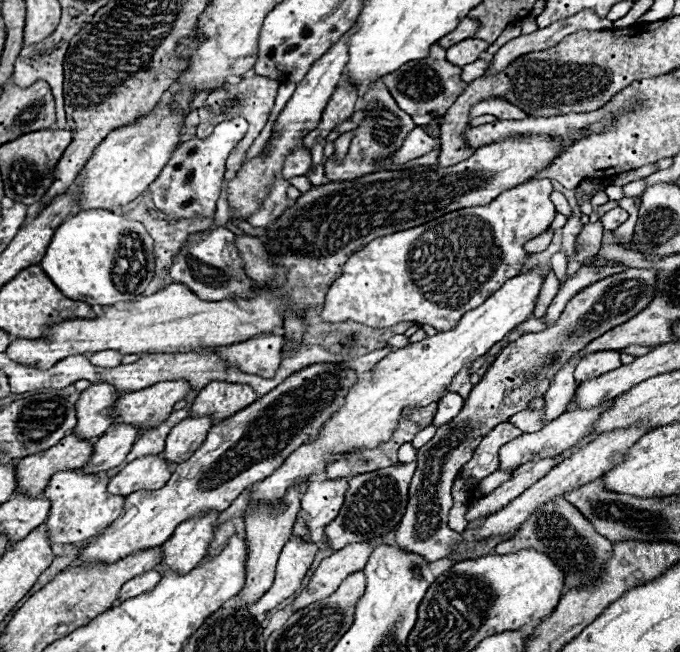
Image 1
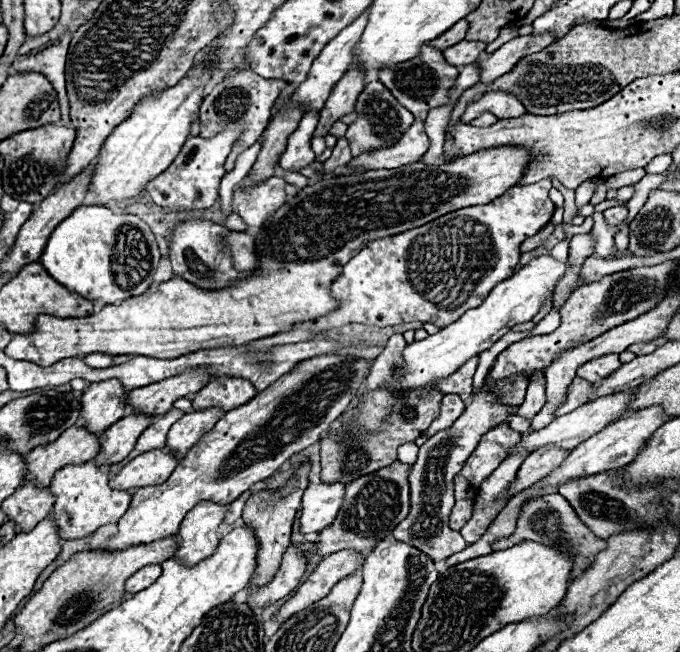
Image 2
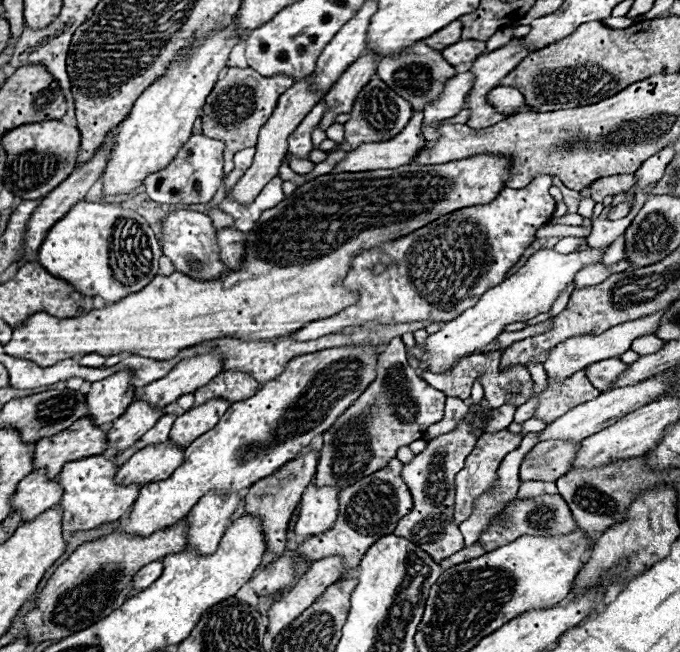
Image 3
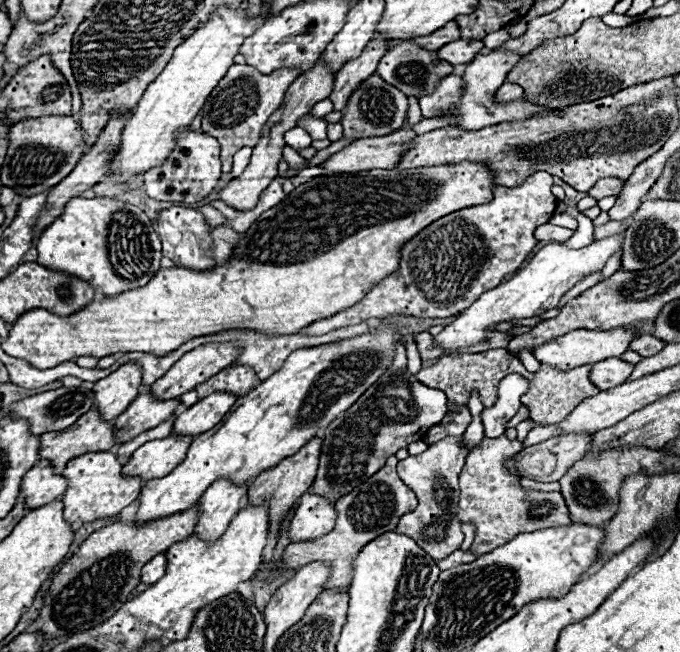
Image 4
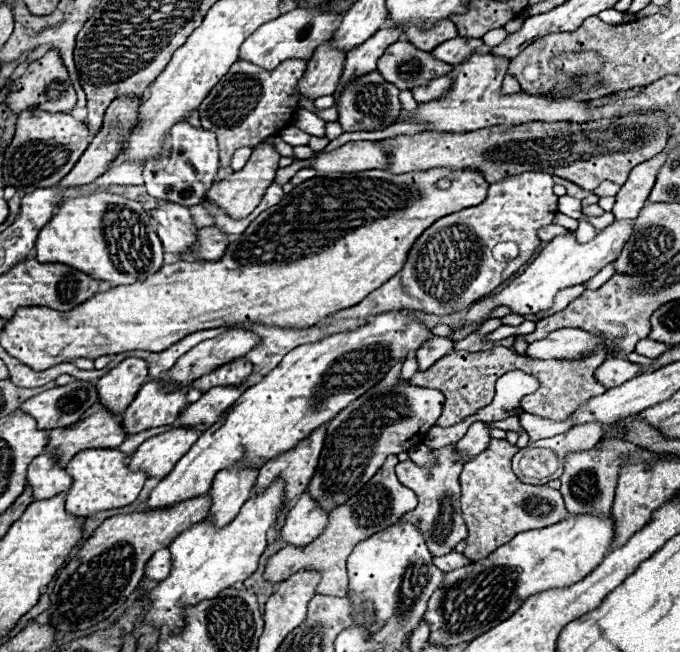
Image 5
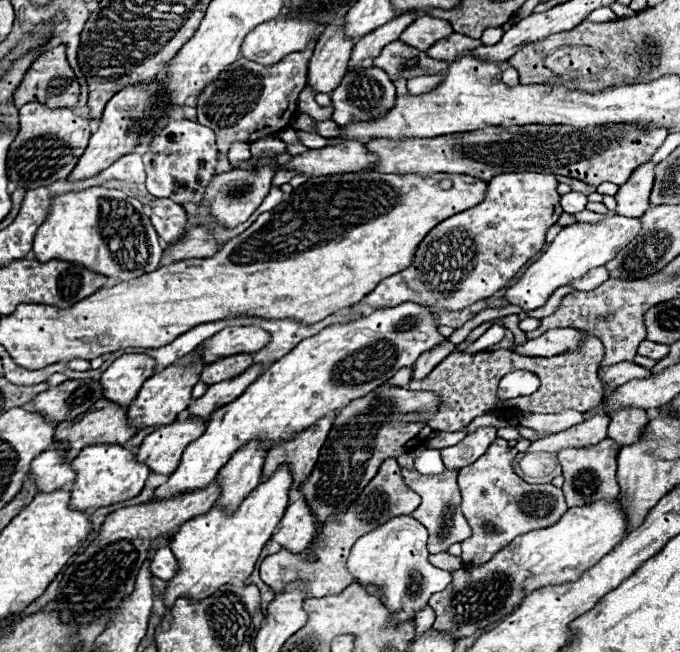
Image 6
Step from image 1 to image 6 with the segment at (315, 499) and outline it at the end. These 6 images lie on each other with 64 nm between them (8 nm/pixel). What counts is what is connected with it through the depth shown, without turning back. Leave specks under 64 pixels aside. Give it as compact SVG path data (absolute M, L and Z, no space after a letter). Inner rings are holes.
M300 498L286 508L276 532L272 534L272 540L278 542L284 550L300 554L310 546L314 536L316 536L316 520L308 504Z

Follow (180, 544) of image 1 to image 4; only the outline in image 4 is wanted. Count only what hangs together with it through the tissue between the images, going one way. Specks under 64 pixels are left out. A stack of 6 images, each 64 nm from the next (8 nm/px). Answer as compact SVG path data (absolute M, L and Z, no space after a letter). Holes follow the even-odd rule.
M220 478L214 482L204 496L200 498L200 520L196 524L196 532L204 538L214 542L224 534L224 528L232 522L232 516L240 510L242 498L248 494L248 484L234 484L228 478Z

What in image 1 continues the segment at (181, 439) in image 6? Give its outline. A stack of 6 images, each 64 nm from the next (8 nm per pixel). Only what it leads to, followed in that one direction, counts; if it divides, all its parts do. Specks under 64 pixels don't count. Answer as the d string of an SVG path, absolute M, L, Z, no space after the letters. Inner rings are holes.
M140 456L126 464L114 478L110 478L108 492L128 496L132 492L138 492L140 488L162 488L168 482L170 462L166 462L162 456Z

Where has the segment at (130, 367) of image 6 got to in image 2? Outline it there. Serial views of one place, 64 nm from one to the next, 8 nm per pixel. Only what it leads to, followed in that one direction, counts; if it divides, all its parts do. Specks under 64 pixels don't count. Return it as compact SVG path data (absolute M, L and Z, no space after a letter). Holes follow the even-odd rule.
M120 380L92 382L82 394L82 418L90 432L104 432L112 422L124 416L126 390Z

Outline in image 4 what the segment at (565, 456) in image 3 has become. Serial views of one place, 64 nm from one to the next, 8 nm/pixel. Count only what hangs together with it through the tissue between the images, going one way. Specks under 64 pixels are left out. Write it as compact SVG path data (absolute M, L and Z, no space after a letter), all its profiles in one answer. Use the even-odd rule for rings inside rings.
M586 432L548 438L520 452L516 470L520 478L536 482L554 482L564 476L574 460L580 460L592 446L592 436Z

